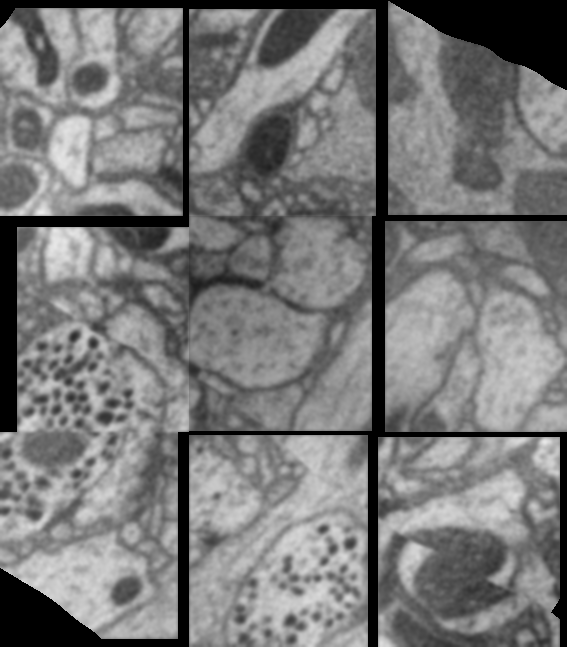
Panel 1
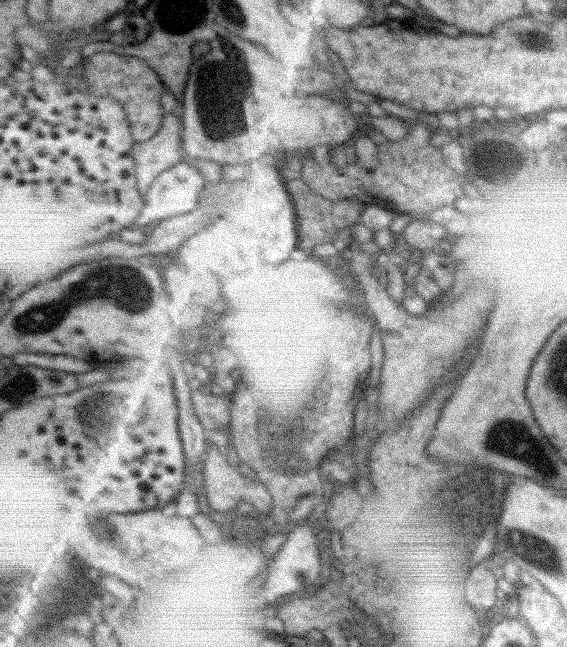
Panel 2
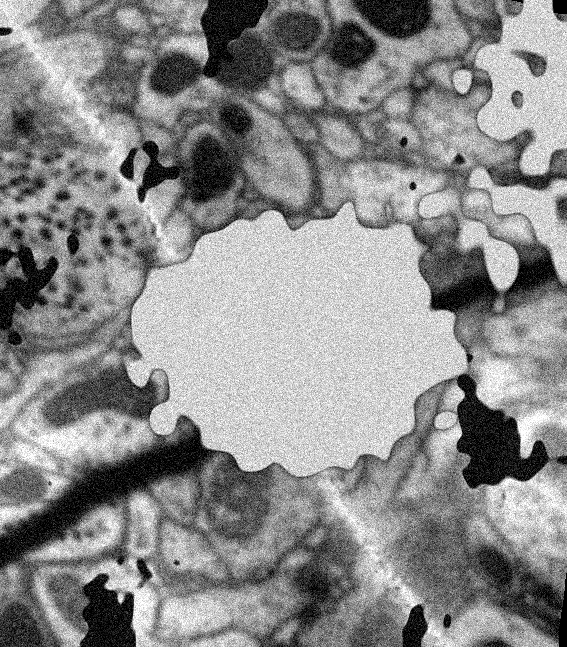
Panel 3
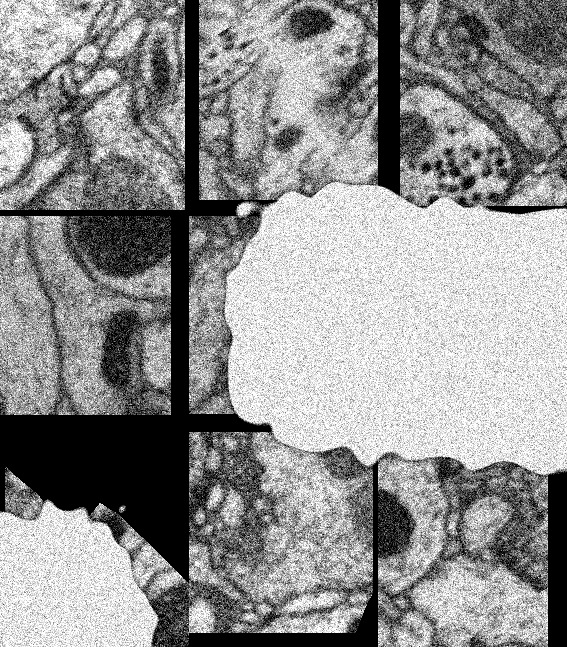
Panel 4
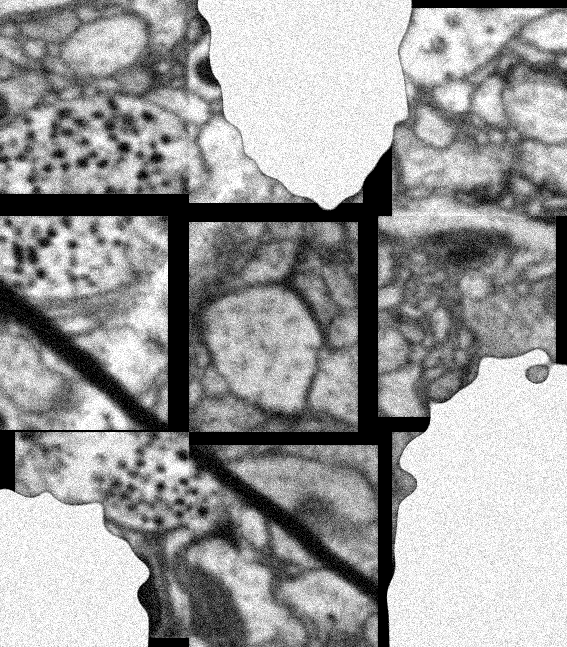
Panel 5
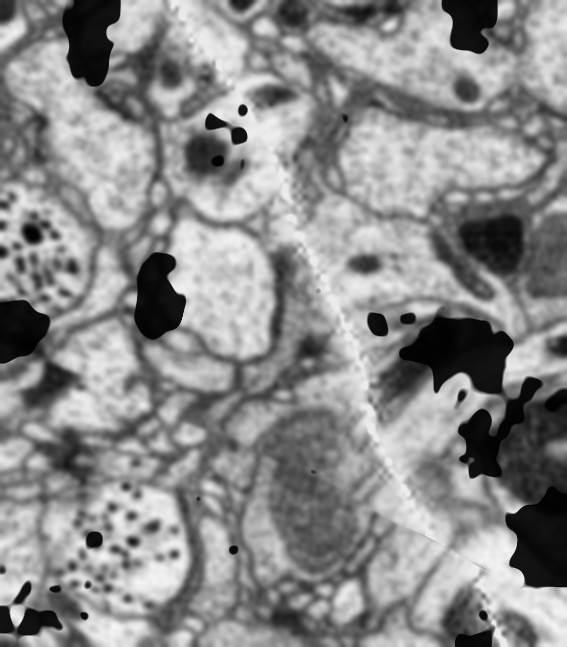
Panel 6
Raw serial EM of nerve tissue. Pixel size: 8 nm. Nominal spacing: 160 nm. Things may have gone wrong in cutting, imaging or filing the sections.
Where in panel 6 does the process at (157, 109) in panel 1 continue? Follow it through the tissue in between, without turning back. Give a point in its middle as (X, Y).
(296, 68)

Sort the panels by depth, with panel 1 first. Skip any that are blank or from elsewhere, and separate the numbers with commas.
1, 5, 3, 2, 4, 6

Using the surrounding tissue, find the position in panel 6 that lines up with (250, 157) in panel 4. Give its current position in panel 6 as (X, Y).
(12, 402)

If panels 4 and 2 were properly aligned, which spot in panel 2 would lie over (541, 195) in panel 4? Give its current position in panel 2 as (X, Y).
(168, 537)

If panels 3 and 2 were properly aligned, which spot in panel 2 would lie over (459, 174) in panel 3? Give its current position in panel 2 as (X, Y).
(466, 36)

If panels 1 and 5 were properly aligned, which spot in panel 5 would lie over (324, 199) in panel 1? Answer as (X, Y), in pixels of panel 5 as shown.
(437, 324)

